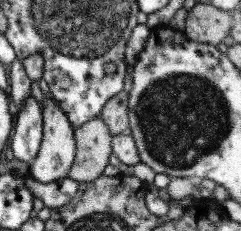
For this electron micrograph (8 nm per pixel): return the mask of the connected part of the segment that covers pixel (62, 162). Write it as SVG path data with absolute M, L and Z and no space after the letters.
M43 98L43 136L37 158L29 168L33 179L43 184L69 178L76 155L76 141L71 122L54 98Z

